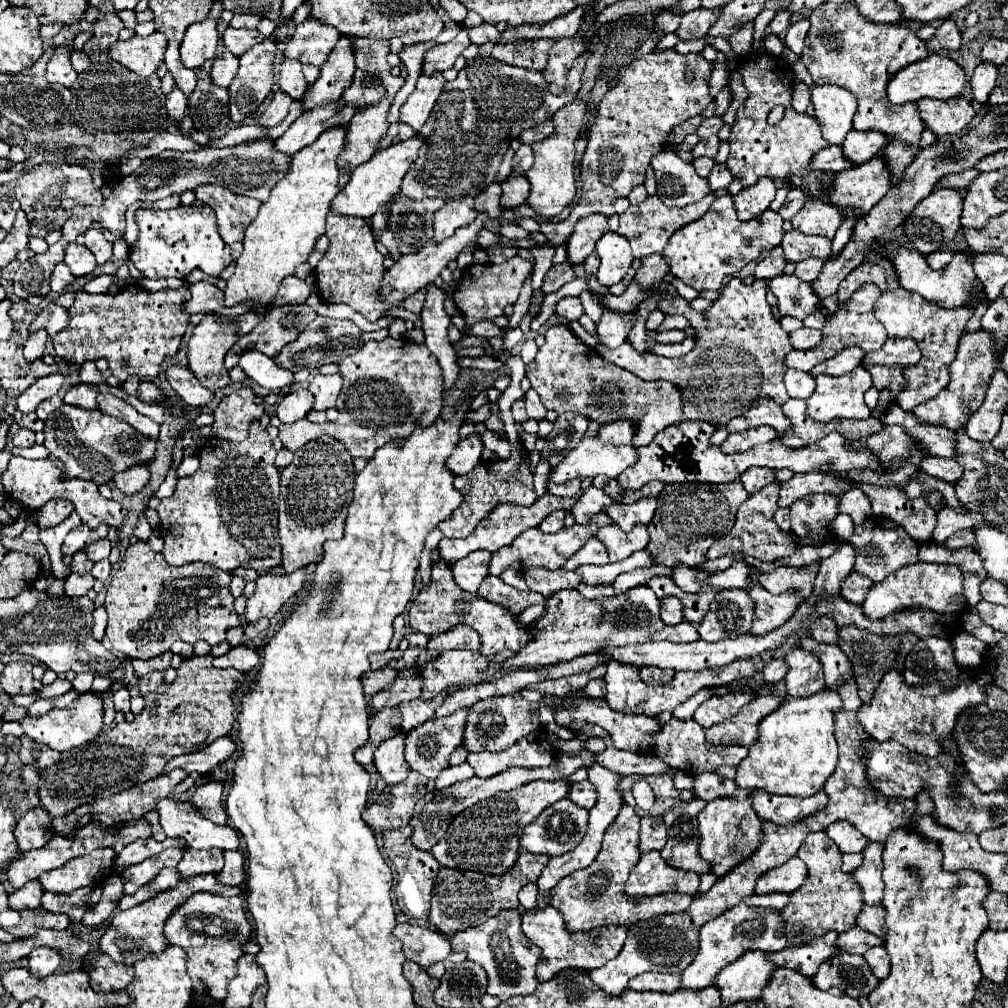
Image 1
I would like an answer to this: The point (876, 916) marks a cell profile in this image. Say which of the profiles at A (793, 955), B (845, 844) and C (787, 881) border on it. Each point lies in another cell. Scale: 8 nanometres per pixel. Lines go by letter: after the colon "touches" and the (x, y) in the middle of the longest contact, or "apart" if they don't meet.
A: apart
B: apart
C: apart

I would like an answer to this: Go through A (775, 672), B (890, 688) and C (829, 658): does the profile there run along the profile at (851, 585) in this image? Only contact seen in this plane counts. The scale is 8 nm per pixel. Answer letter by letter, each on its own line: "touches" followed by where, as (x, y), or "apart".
A: apart
B: apart
C: apart

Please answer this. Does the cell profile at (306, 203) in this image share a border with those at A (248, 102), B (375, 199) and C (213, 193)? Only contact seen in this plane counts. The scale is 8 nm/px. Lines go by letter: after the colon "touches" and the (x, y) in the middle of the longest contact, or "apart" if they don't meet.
A: apart
B: touches (332, 200)
C: touches (244, 232)

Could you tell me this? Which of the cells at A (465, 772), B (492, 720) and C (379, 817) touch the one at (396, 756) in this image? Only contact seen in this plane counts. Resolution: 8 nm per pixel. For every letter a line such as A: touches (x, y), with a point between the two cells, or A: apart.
A: apart
B: apart
C: touches (401, 781)

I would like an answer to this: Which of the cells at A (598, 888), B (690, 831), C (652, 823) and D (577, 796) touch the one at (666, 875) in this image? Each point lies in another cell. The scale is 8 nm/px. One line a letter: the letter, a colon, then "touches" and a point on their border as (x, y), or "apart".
A: touches (652, 895)
B: touches (675, 867)
C: touches (650, 851)
D: apart

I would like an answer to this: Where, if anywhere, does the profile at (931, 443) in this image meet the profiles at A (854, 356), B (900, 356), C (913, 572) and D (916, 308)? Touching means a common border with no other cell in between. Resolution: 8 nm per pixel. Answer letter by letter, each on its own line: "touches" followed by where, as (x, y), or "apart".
A: apart
B: apart
C: apart
D: touches (902, 408)

